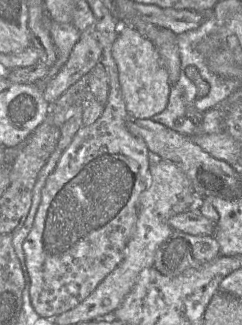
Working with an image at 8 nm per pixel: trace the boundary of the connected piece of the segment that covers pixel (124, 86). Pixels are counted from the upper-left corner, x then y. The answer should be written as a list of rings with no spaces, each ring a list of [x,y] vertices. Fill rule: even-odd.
[[[119,26],[112,43],[111,57],[117,69],[121,94],[129,115],[150,119],[167,107],[172,84],[153,42],[128,26]]]

